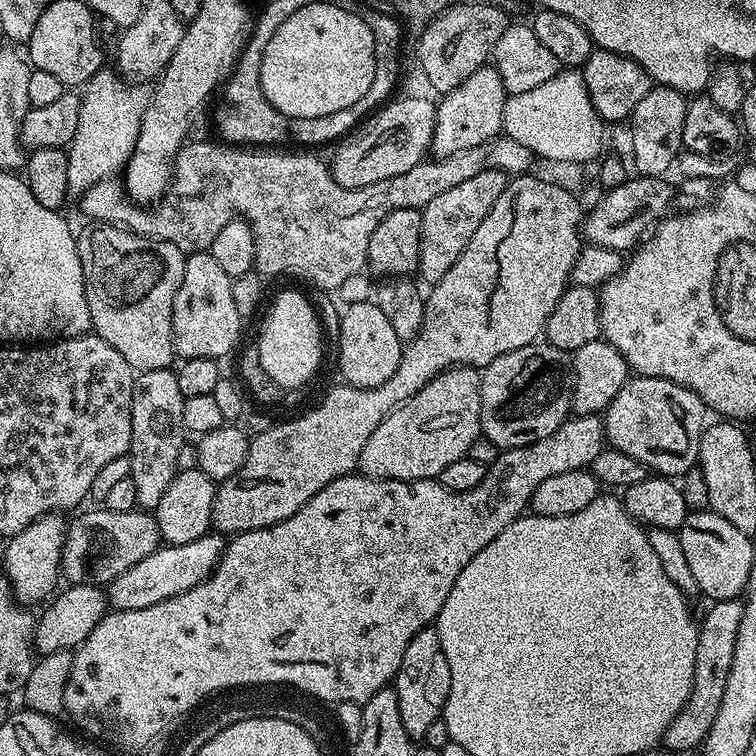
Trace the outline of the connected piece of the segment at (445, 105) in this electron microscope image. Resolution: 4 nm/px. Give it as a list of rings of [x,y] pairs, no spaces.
[[[485,66],[474,70],[462,86],[443,93],[436,104],[436,121],[430,149],[433,157],[458,154],[460,150],[470,150],[472,146],[482,146],[482,142],[501,135],[504,127],[504,107],[509,95],[502,86],[502,78],[495,66]]]

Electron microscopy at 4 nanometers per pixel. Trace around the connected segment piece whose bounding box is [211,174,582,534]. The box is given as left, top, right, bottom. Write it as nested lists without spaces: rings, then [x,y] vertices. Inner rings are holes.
[[[525,174],[509,179],[506,190],[502,190],[502,195],[498,197],[498,202],[494,202],[490,214],[486,214],[486,218],[482,218],[482,226],[478,226],[478,230],[474,230],[474,238],[470,238],[470,242],[466,246],[466,250],[462,250],[458,262],[454,262],[454,266],[450,266],[450,270],[446,270],[446,274],[442,274],[442,278],[427,289],[420,332],[414,339],[407,341],[403,345],[398,370],[394,370],[394,374],[390,378],[386,378],[386,382],[382,382],[382,386],[353,388],[350,384],[341,383],[340,388],[330,389],[328,397],[317,408],[310,409],[305,416],[300,416],[297,420],[288,420],[285,424],[276,424],[273,428],[268,428],[265,432],[258,433],[257,436],[253,435],[248,442],[246,462],[242,462],[242,466],[230,478],[219,481],[216,497],[214,498],[211,527],[220,534],[235,534],[237,532],[268,528],[271,524],[277,524],[286,518],[290,518],[290,514],[294,514],[299,508],[306,506],[306,502],[310,502],[310,498],[314,498],[314,494],[318,494],[318,490],[322,490],[322,486],[326,486],[343,476],[353,475],[360,463],[362,446],[366,446],[366,442],[370,442],[370,434],[374,434],[374,430],[378,430],[378,426],[399,404],[405,404],[418,390],[422,390],[422,386],[426,386],[426,382],[430,382],[439,372],[444,372],[448,368],[457,366],[471,366],[477,370],[482,370],[487,364],[494,362],[494,358],[498,358],[510,350],[522,350],[522,346],[537,343],[544,335],[544,327],[554,310],[554,306],[558,306],[558,298],[562,298],[564,289],[569,287],[572,278],[572,267],[580,256],[581,247],[582,205],[575,191],[567,192],[560,184],[551,184],[548,180],[539,180],[536,174]]]

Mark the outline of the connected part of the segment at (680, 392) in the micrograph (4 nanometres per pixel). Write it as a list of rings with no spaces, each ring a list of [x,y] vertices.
[[[633,375],[602,413],[604,438],[622,454],[630,454],[634,462],[642,462],[649,473],[679,478],[686,470],[697,467],[700,439],[706,427],[704,415],[704,403],[694,390],[666,378]]]

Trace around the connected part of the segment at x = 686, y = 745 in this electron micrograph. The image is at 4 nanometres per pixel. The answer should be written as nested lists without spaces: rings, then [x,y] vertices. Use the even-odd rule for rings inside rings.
[[[739,599],[718,600],[699,621],[698,650],[694,650],[694,682],[682,710],[670,722],[662,744],[672,752],[688,752],[699,749],[718,718],[718,706],[722,706],[722,694],[726,691],[726,678],[730,678],[730,666],[734,663],[734,644],[738,642],[738,626],[742,626],[744,605]]]

